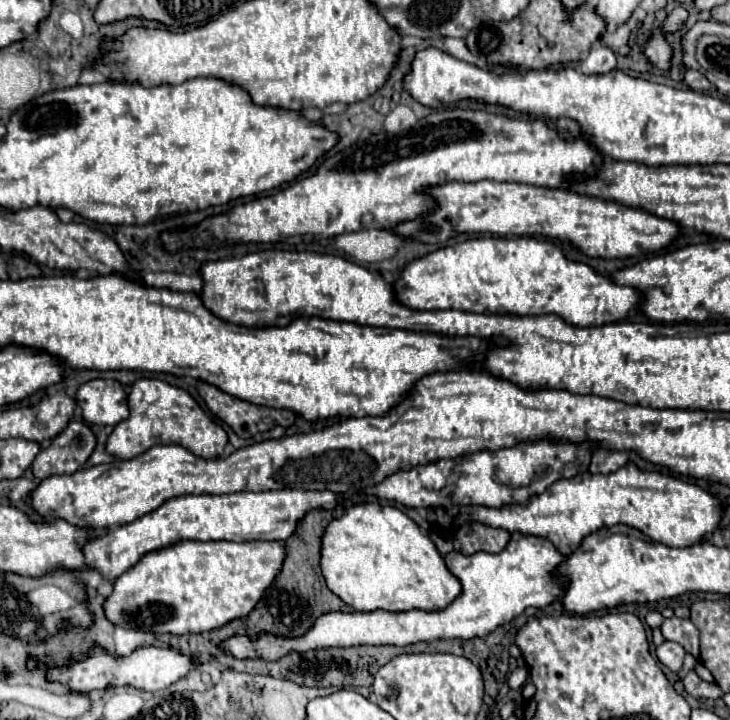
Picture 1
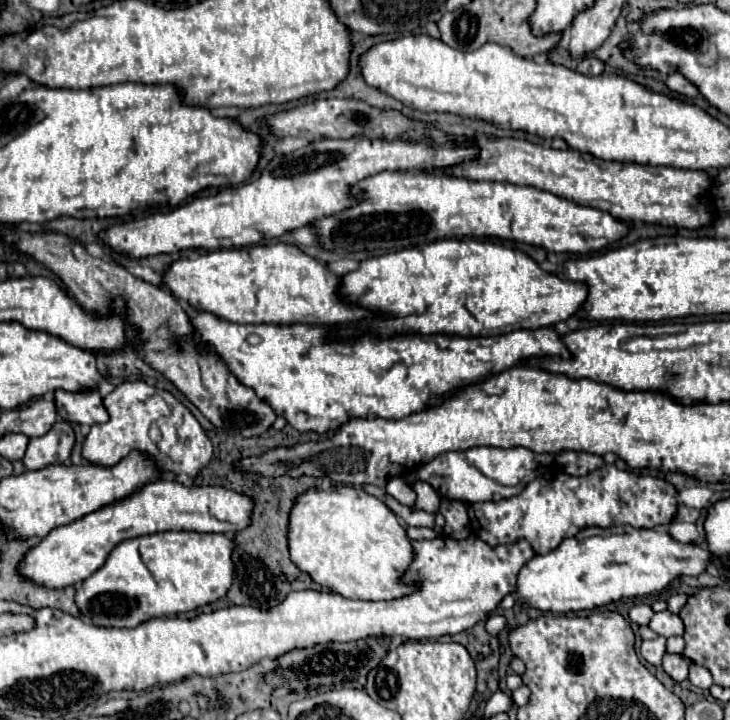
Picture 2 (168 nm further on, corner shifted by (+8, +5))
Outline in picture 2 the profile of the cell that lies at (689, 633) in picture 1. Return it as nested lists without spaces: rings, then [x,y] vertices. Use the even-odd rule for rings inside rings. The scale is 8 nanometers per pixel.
[[[660,611],[654,613],[652,621],[650,621],[650,629],[656,631],[662,637],[672,637],[672,635],[684,635],[684,623],[678,615],[670,613],[670,611]]]

